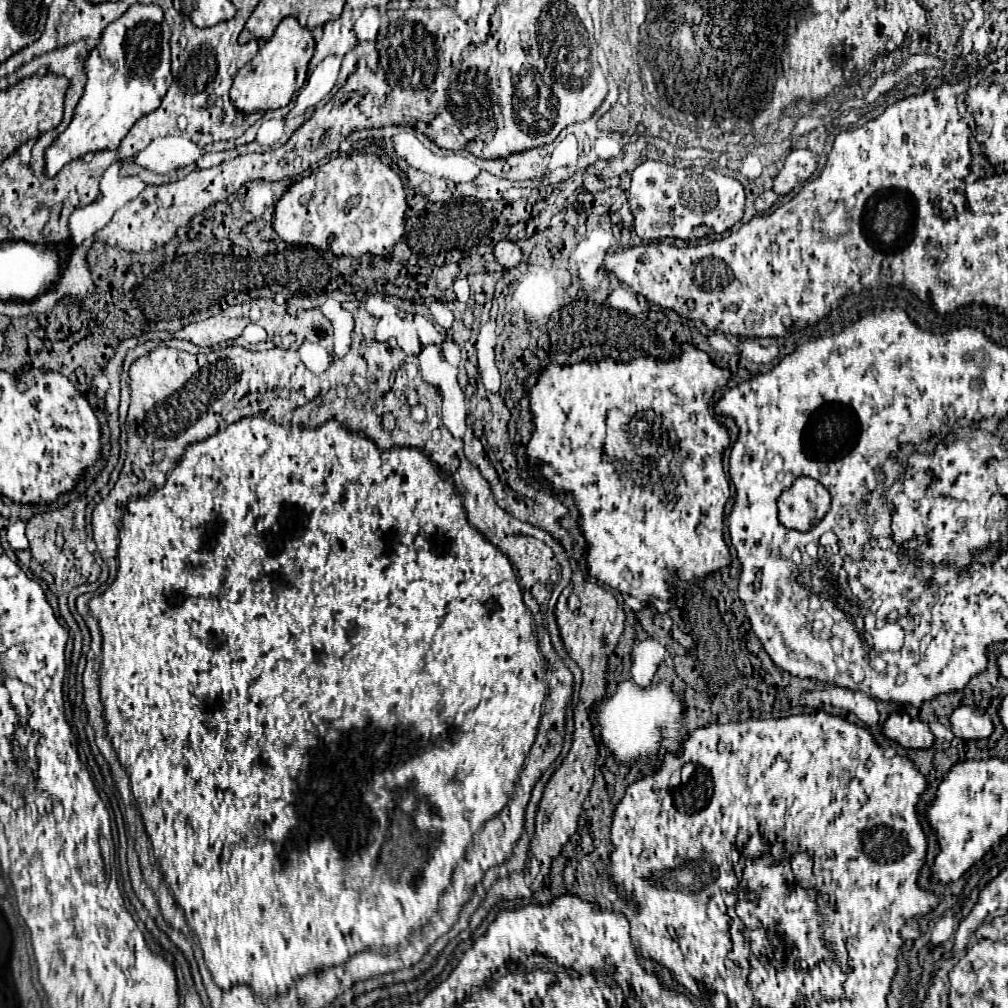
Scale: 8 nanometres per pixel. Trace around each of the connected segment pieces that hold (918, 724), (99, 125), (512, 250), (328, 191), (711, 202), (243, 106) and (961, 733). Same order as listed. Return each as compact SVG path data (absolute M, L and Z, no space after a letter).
M903 712L891 714L883 726L883 732L903 748L931 748L935 740L927 722L915 720Z
M133 4L121 18L105 28L99 44L87 58L87 86L73 120L45 152L47 176L57 176L65 164L87 152L117 148L141 116L161 106L163 96L173 84L169 40L171 30L159 4Z
M501 240L497 246L495 246L495 258L497 258L497 262L503 266L503 268L515 268L519 262L521 262L521 258L523 258L523 252L521 252L521 248L515 244L515 242L511 242L511 240Z
M339 154L317 166L307 176L297 180L275 204L273 230L287 244L311 244L319 250L331 250L335 256L359 258L363 254L389 256L395 244L405 234L407 194L401 176L377 154Z
M647 160L633 170L629 206L635 216L635 232L639 238L689 240L697 226L709 226L719 234L733 228L743 218L745 192L739 180L711 168L675 168L665 162Z
M283 18L277 26L273 38L269 38L253 60L249 60L235 76L231 86L231 102L237 110L249 112L267 112L283 108L291 102L293 94L305 84L307 64L313 58L315 40L309 28L303 28L297 18Z
M959 706L951 714L951 732L963 740L981 740L993 734L995 726L983 708Z

